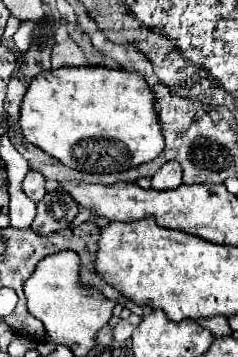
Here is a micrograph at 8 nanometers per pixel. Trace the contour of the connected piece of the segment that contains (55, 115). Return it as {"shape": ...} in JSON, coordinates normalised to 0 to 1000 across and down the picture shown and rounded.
{"shape":[[[441,185],[248,190],[130,224],[88,286],[80,347],[130,403],[273,465],[349,482],[466,487],[634,454],[685,426],[693,398],[643,286],[643,258],[576,202],[466,196]]]}

